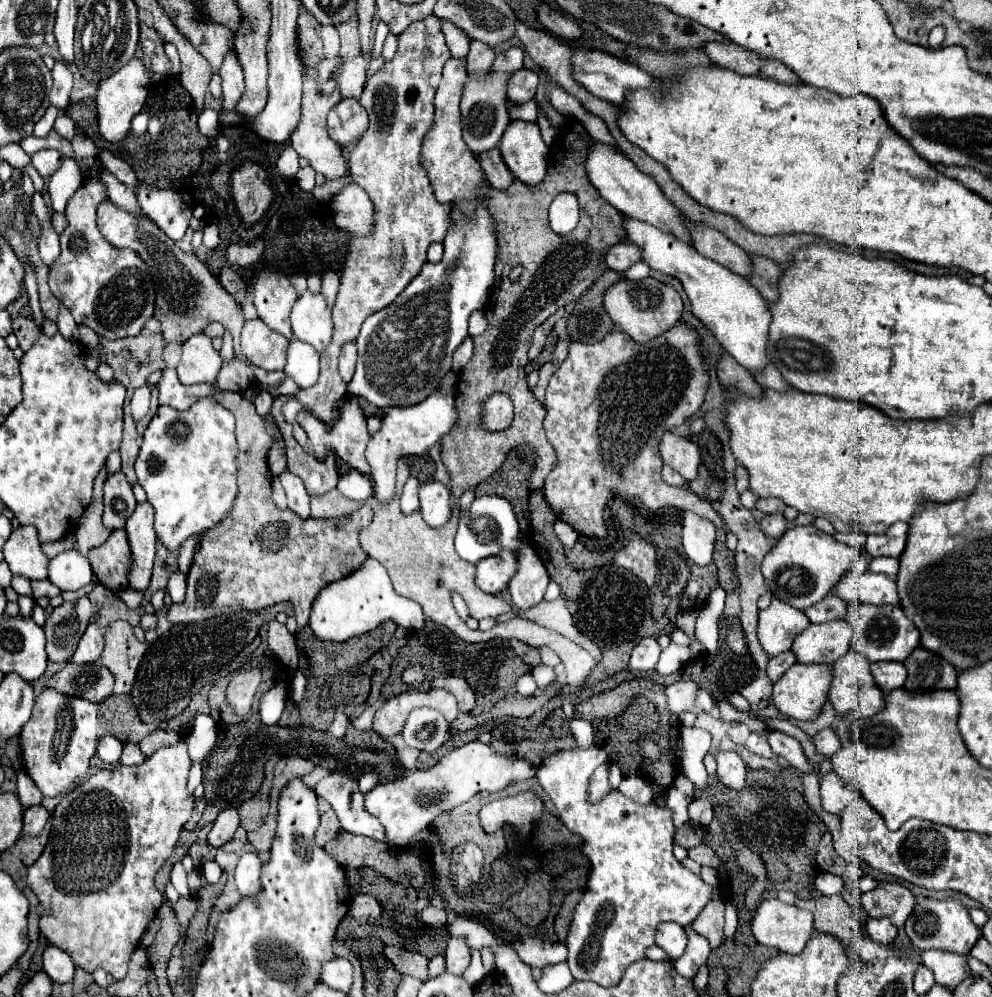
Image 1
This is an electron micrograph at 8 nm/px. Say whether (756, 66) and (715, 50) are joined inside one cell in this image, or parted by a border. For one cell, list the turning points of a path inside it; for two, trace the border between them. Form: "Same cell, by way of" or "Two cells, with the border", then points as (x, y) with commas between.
Same cell, by way of (741, 59)

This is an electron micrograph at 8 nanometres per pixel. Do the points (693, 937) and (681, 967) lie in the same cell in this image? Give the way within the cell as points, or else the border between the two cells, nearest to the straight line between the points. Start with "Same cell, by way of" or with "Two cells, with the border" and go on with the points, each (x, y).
Same cell, by way of (683, 965)

